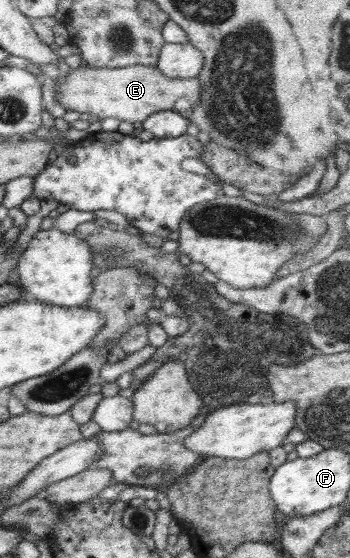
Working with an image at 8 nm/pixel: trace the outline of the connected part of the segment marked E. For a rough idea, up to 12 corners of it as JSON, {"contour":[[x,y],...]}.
{"contour":[[145,65],[62,69],[67,111],[131,123],[172,110],[189,119],[198,76]]}

